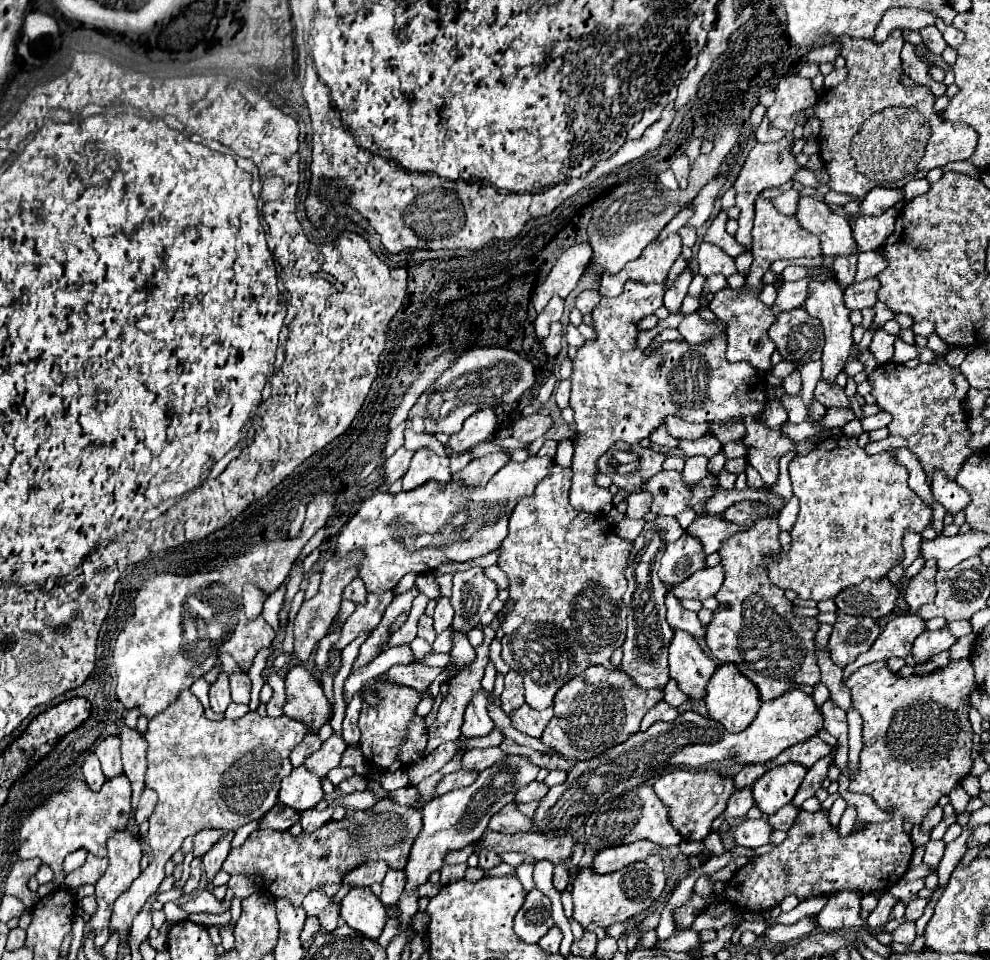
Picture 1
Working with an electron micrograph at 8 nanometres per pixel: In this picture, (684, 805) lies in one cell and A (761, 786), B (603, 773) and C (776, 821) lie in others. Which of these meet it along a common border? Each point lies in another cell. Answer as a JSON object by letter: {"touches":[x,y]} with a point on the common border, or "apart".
{"A":"apart","B":{"touches":[691,768]},"C":"apart"}

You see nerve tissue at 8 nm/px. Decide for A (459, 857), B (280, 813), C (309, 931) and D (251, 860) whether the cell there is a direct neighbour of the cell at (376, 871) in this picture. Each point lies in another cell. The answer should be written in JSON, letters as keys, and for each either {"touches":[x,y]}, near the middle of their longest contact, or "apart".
{"A":"apart","B":"apart","C":"apart","D":{"touches":[363,863]}}

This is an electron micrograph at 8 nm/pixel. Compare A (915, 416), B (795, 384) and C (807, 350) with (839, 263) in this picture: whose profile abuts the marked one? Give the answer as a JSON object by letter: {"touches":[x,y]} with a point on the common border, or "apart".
{"A":"apart","B":"apart","C":"apart"}

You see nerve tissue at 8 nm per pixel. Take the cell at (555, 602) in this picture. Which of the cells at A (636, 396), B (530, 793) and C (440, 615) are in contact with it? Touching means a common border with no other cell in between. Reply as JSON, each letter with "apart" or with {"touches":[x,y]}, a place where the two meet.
{"A":{"touches":[574,507]},"B":"apart","C":"apart"}

